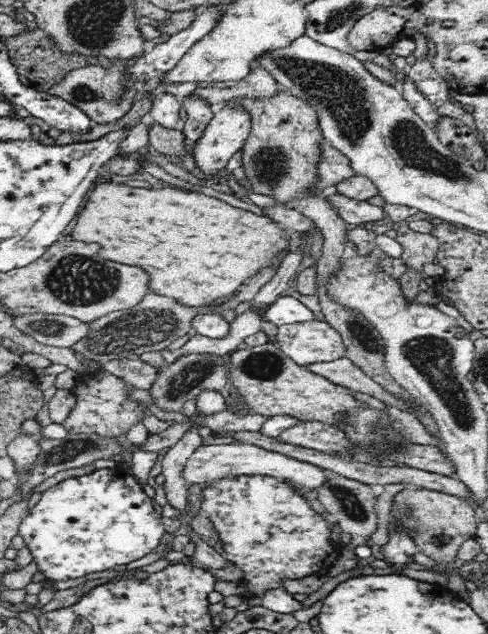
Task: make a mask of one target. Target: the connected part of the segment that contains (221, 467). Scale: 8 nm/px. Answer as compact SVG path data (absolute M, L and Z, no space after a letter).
M247 443L200 446L183 467L183 478L190 483L215 483L217 479L239 475L270 475L311 490L321 487L331 474L331 471L317 467L314 463L299 461L286 454L267 451Z

